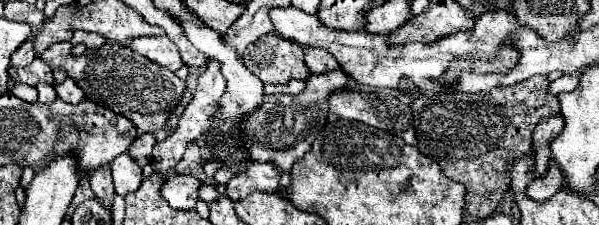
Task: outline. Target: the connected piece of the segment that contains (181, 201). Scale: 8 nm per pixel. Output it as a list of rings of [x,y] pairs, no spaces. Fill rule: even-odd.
[[[172,175],[164,181],[160,193],[174,209],[196,209],[200,185],[202,183],[192,175]]]

